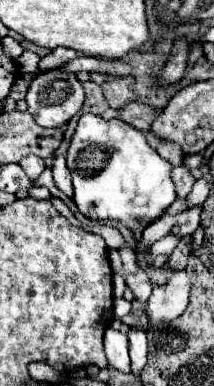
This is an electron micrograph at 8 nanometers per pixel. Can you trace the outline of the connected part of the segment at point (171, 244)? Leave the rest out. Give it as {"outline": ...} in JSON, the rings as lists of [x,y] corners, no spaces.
{"outline":[[[170,233],[170,235],[166,235],[164,239],[156,241],[156,243],[150,247],[150,249],[152,249],[152,259],[156,259],[158,255],[170,255],[170,253],[174,251],[174,247],[178,245],[178,241],[180,241],[180,237],[174,235],[174,233]]]}

